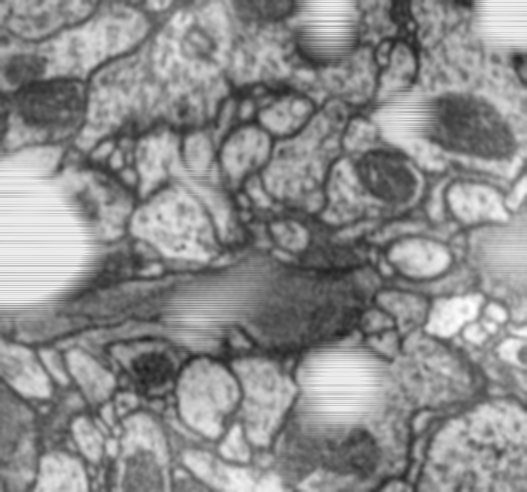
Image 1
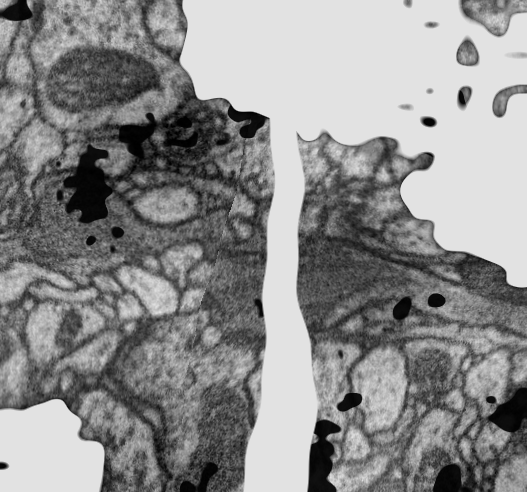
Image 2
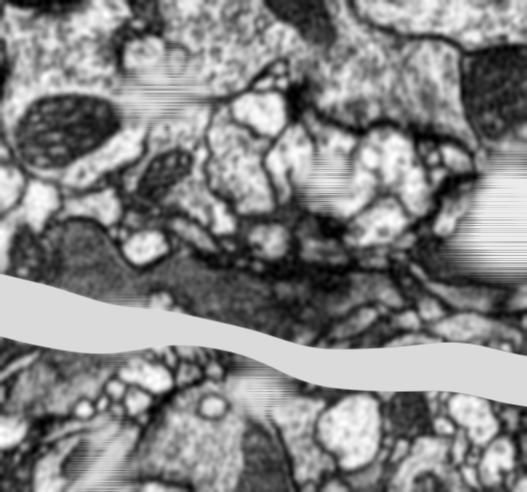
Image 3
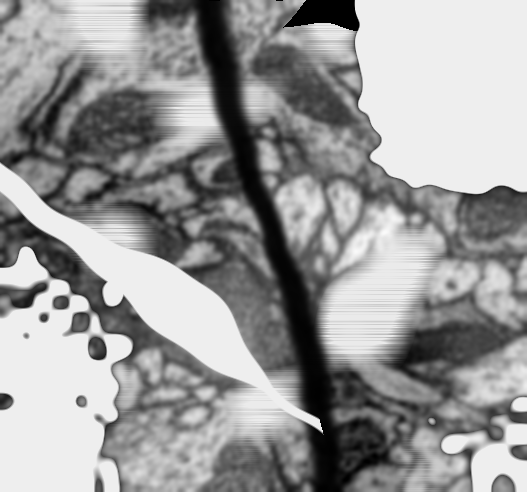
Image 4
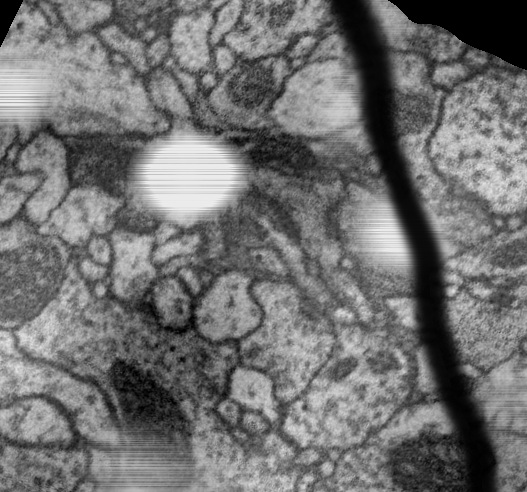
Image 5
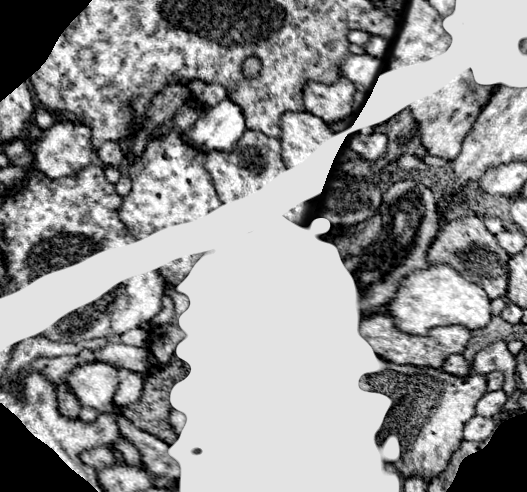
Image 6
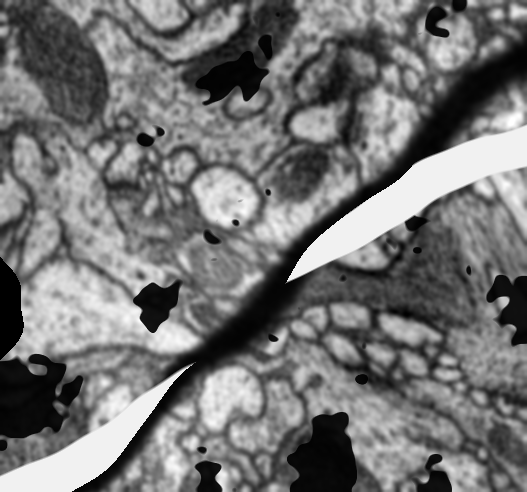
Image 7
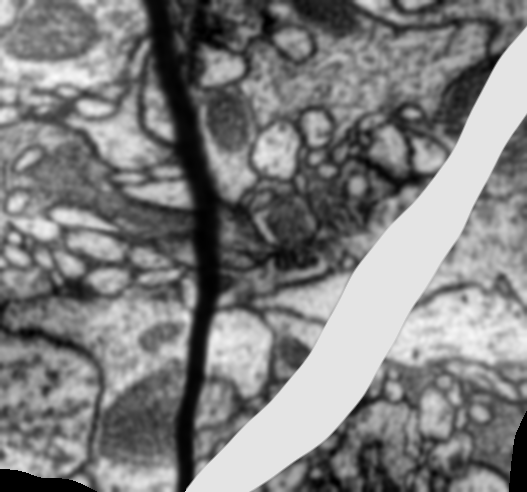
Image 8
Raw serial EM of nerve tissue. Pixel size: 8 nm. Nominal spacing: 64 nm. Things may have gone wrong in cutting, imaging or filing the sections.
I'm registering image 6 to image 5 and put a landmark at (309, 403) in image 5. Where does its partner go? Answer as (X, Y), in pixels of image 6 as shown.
(189, 179)

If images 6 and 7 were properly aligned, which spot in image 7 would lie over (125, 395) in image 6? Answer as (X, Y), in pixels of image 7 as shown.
(498, 196)

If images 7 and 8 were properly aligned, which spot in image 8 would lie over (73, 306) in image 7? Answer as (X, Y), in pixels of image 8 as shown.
(481, 322)

